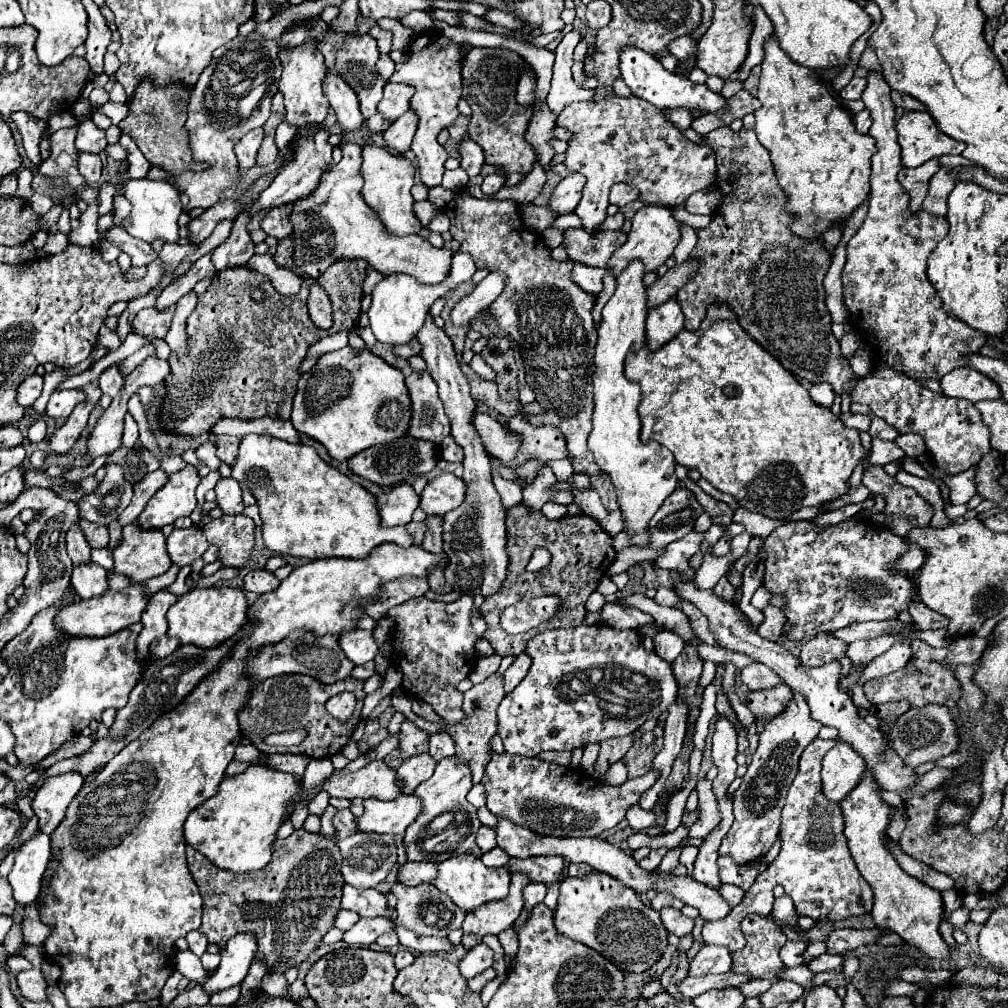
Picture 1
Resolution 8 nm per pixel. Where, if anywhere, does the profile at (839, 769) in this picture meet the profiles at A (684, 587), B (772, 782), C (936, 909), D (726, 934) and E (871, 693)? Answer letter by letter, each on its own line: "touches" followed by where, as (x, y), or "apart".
A: touches (854, 750)
B: apart
C: touches (853, 789)
D: touches (820, 777)
E: apart

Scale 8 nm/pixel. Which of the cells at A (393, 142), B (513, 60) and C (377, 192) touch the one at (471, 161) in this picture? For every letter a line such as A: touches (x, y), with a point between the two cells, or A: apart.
A: apart
B: touches (479, 145)
C: apart

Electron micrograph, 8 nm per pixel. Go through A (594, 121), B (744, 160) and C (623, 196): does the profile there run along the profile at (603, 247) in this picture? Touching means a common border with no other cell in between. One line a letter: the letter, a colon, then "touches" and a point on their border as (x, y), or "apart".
A: touches (589, 233)
B: apart
C: apart

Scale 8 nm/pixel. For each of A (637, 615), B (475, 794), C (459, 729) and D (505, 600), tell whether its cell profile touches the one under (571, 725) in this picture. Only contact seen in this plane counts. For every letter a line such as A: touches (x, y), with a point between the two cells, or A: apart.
A: touches (618, 628)
B: apart
C: touches (498, 713)
D: touches (567, 627)

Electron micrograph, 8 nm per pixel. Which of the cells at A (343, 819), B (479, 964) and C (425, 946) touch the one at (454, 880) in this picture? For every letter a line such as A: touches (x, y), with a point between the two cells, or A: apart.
A: apart
B: apart
C: apart

